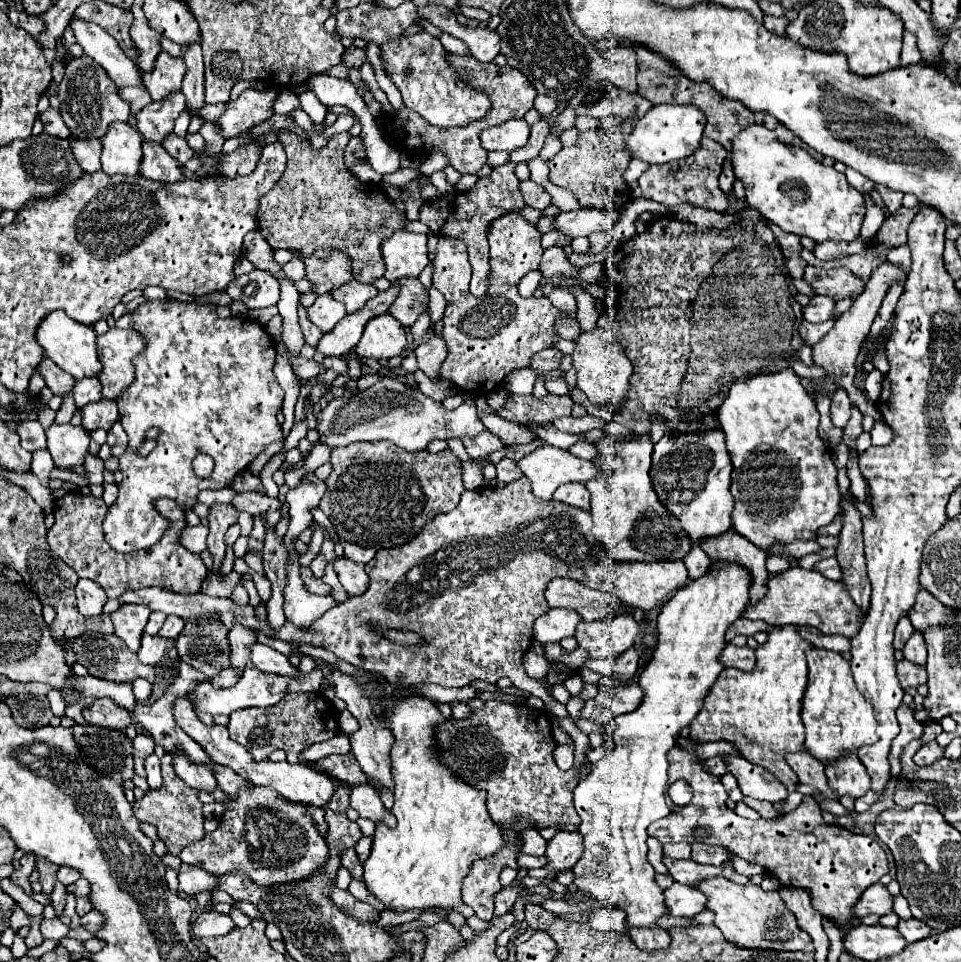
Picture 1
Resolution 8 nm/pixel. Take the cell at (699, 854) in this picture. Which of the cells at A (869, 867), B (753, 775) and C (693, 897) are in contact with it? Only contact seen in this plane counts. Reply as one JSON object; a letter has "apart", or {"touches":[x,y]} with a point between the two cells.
{"A":{"touches":[713,845]},"B":"apart","C":"apart"}

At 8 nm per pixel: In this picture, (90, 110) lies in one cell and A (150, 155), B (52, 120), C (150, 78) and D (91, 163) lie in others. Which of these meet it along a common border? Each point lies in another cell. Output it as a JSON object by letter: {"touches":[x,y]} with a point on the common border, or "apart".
{"A":"apart","B":{"touches":[64,122]},"C":"apart","D":{"touches":[86,139]}}

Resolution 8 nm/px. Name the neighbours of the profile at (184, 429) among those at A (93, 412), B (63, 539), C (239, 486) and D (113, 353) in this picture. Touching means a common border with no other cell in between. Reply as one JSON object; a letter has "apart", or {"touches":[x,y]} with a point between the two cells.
{"A":{"touches":[117,409]},"B":{"touches":[138,549]},"C":{"touches":[236,476]},"D":{"touches":[132,362]}}

